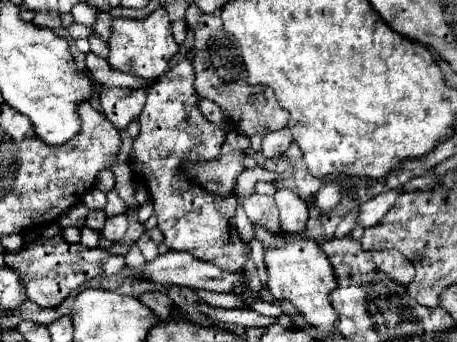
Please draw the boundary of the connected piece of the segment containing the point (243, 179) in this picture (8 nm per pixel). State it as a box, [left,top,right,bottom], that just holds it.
[237,168,277,194]

